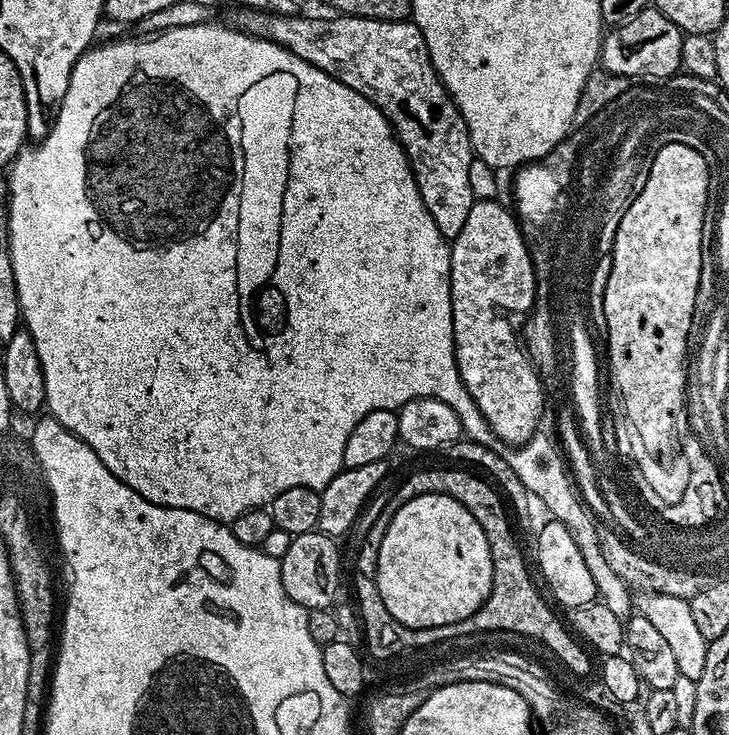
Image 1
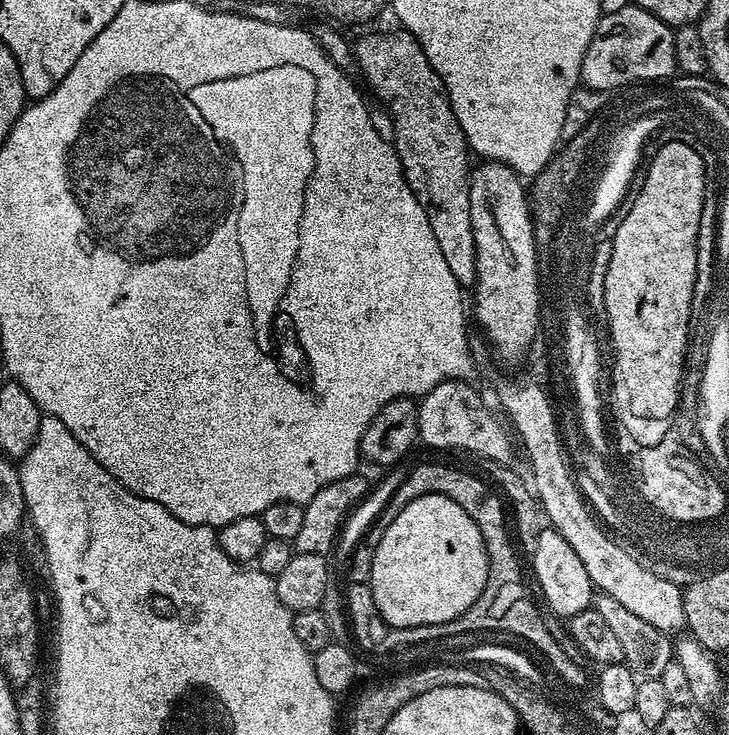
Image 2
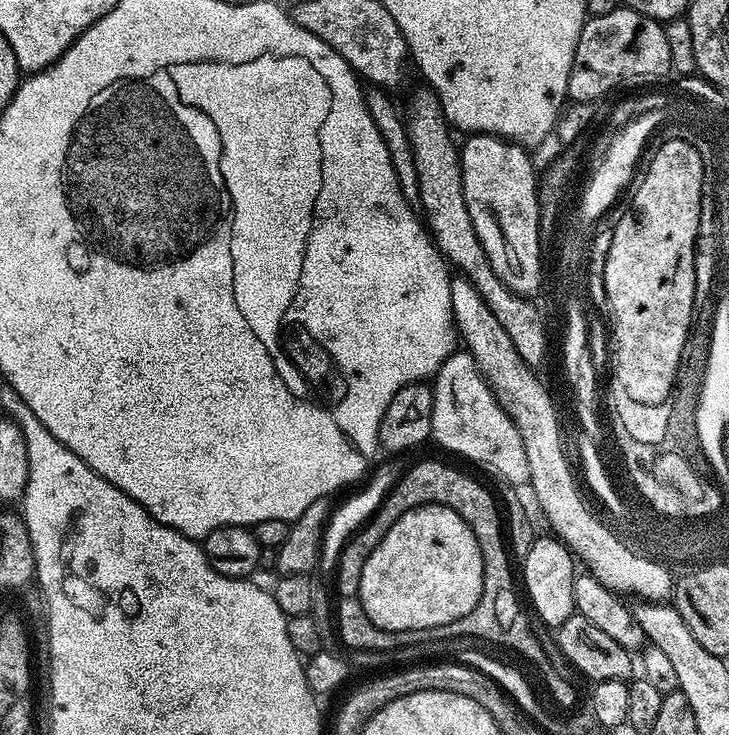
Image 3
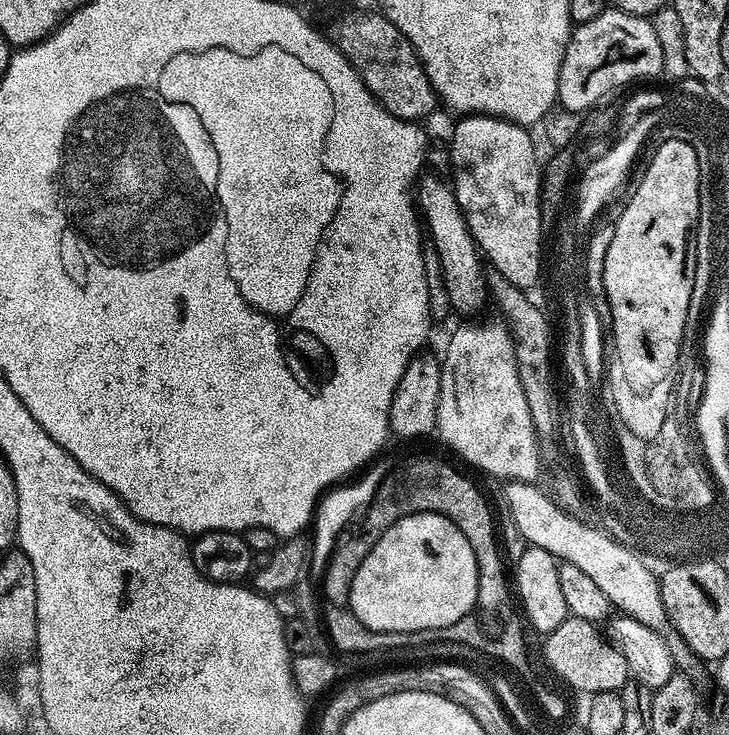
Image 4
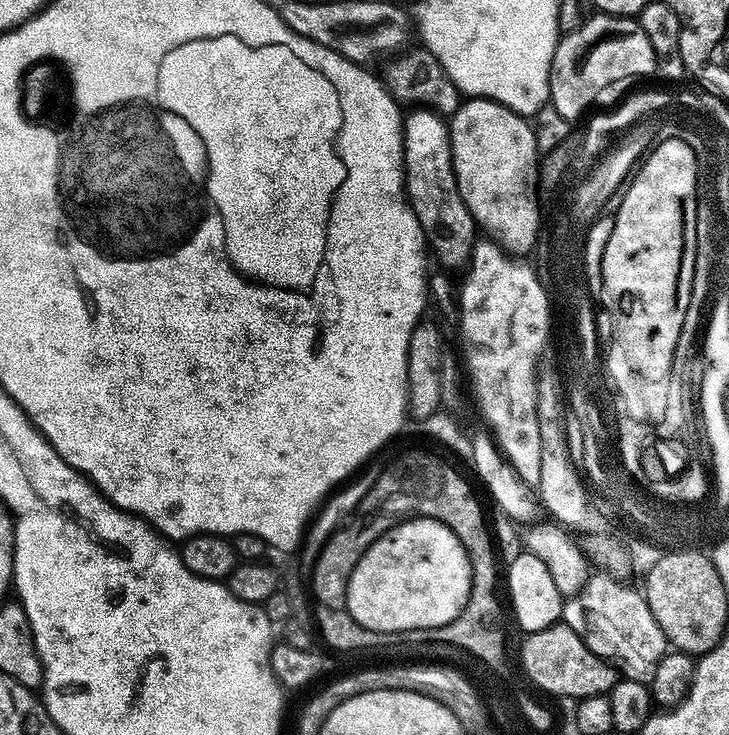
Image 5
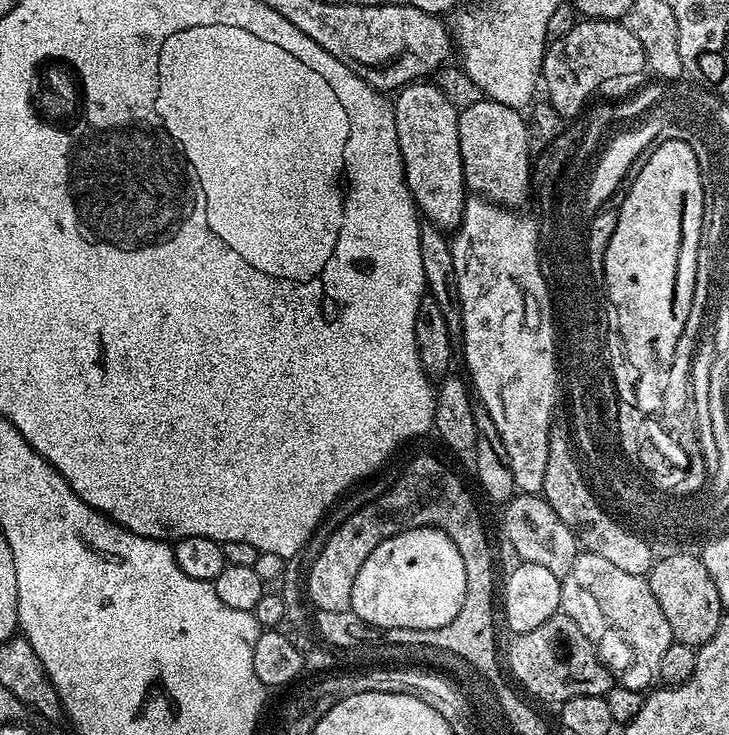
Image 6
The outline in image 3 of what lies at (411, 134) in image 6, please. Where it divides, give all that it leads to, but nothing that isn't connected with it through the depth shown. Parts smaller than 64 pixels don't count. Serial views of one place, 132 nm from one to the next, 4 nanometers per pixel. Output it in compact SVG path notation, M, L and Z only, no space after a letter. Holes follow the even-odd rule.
M463 278L452 281L452 318L463 347L474 358L484 381L492 389L502 410L514 422L518 434L522 434L526 462L530 462L530 489L553 528L549 529L568 545L591 575L598 577L613 592L625 597L641 596L639 599L644 602L667 601L674 592L670 568L650 558L630 554L622 546L619 535L584 505L572 477L572 468L568 465L568 456L564 453L564 444L560 441L562 427L553 393L532 374L533 365L525 363L522 354L514 350L514 342L510 342L498 318L494 318L490 306L482 302L482 294L478 294L478 290Z

